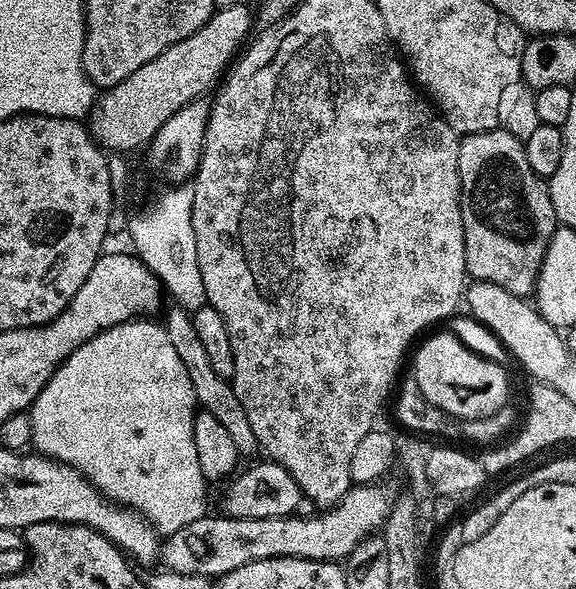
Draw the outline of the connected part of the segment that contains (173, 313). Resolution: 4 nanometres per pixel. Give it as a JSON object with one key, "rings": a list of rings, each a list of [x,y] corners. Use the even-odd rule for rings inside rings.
{"rings":[[[177,307],[168,309],[165,310],[167,313],[164,318],[168,339],[180,355],[181,361],[184,362],[184,368],[188,371],[188,379],[192,379],[192,391],[196,395],[199,406],[205,412],[212,414],[226,428],[228,436],[232,438],[232,443],[236,443],[236,451],[243,458],[252,456],[254,452],[257,454],[260,446],[256,439],[256,431],[252,431],[252,423],[248,423],[248,414],[244,412],[240,399],[236,399],[233,384],[227,378],[216,375],[216,371],[212,371],[212,362],[208,360],[208,354],[196,336],[193,316]]]}

